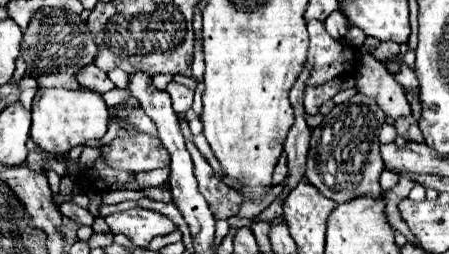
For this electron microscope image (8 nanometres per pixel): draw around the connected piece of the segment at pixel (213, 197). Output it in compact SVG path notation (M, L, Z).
M183 116L183 120L179 120L179 126L181 126L181 132L185 136L187 150L189 150L191 158L193 158L193 164L195 164L195 174L197 174L201 194L205 196L211 212L215 214L215 218L231 218L231 216L235 216L239 212L241 202L243 202L241 194L213 176L213 168L201 156L201 152L197 152L195 144L191 142L191 130L189 130L189 122L187 122L185 116Z

